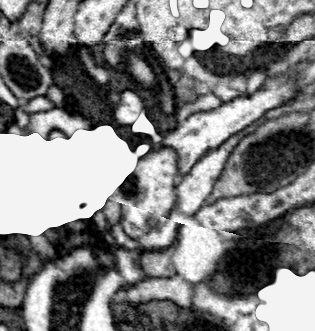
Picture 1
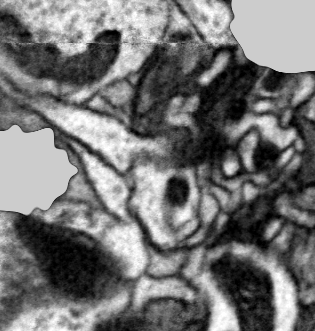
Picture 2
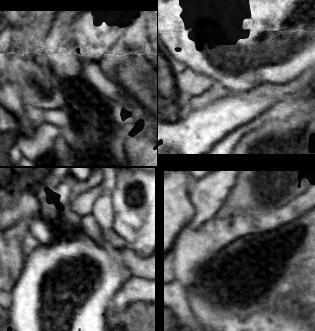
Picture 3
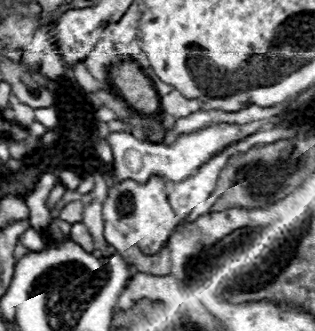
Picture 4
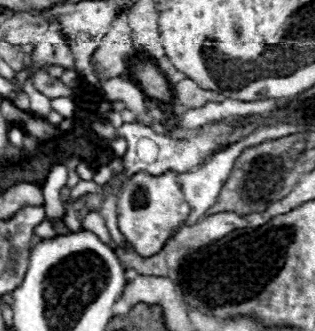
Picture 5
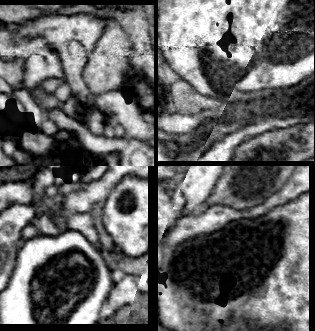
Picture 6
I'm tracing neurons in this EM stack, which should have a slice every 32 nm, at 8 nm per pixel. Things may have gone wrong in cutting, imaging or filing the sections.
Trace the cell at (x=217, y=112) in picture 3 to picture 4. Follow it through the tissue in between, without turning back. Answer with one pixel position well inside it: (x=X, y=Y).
(x=174, y=163)

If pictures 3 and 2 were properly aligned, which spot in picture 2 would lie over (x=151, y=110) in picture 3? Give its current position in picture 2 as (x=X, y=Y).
(x=162, y=99)

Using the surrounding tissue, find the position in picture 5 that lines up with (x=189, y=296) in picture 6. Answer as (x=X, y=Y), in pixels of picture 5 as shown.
(x=193, y=305)

